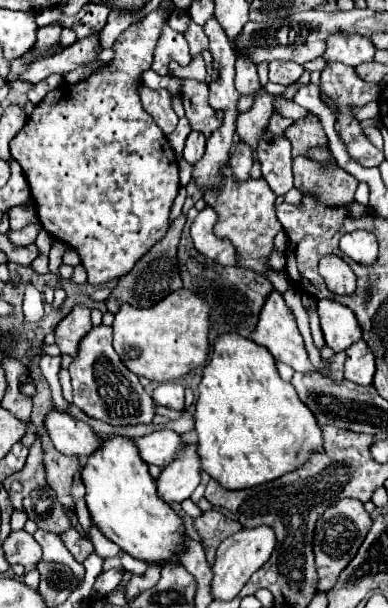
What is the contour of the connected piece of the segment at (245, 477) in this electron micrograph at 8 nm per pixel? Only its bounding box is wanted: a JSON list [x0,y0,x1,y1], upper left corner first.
[194,333,322,489]

